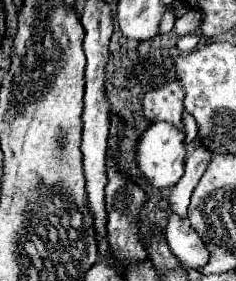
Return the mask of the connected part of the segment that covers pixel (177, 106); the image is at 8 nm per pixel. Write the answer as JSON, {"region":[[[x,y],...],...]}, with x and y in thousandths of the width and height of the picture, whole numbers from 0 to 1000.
{"region":[[[758,288],[716,295],[682,317],[631,324],[606,345],[606,388],[614,388],[614,416],[657,438],[657,431],[708,431],[733,445],[758,445],[758,459],[775,459],[767,416],[775,416],[775,352],[784,352],[784,317],[767,310]]]}

